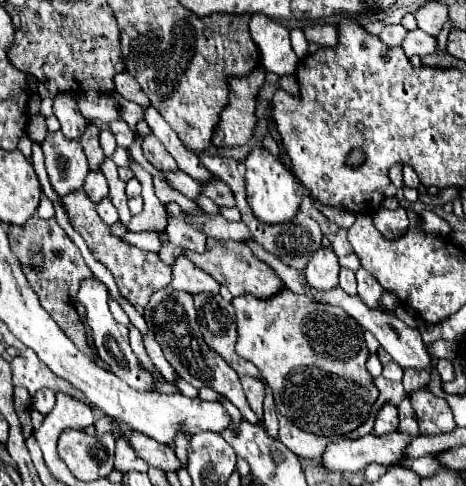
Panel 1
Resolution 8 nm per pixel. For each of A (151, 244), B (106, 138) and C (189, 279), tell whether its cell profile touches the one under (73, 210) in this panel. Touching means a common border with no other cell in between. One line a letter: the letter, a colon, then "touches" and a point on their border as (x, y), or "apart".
A: touches (138, 246)
B: apart
C: touches (172, 275)

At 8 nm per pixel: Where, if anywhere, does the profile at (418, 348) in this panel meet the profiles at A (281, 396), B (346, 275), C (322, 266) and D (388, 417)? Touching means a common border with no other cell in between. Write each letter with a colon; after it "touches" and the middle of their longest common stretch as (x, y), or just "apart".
A: touches (338, 307)
B: touches (345, 291)
C: touches (322, 289)
D: apart

